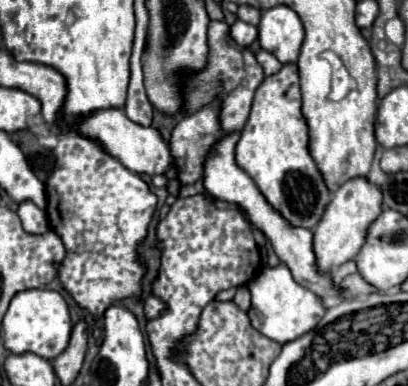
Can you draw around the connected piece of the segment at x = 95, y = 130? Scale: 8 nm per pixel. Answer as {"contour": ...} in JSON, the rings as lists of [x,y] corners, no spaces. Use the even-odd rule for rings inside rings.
{"contour":[[[124,109],[98,110],[92,116],[88,116],[86,120],[78,122],[76,130],[82,136],[88,136],[88,138],[100,142],[112,156],[116,156],[132,172],[152,176],[152,174],[166,174],[174,166],[174,158],[170,156],[170,146],[168,146],[168,142],[164,142],[162,134],[152,126],[144,128],[144,126],[128,120]]]}

